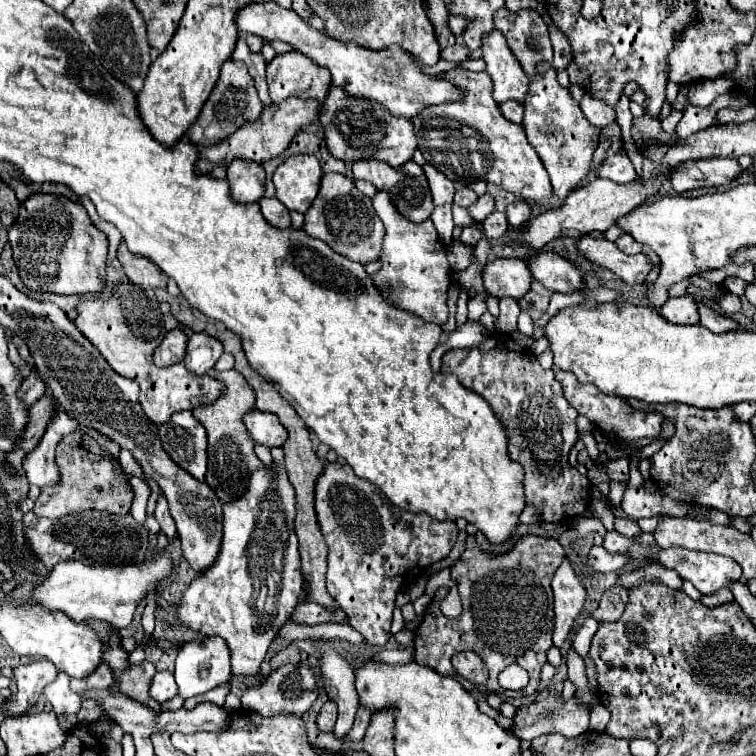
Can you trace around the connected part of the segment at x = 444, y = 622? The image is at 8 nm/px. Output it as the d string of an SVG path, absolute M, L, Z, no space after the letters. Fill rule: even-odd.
M526 534L516 540L516 544L504 554L484 552L474 536L468 536L466 550L460 560L450 568L452 580L458 582L458 592L462 600L462 614L458 620L450 620L442 614L440 602L446 598L448 588L440 588L424 612L424 620L416 634L416 654L418 664L434 668L442 676L458 678L452 670L450 658L454 652L472 650L480 654L488 666L490 680L480 686L472 686L462 676L458 678L468 692L478 694L498 694L502 698L530 696L538 690L540 670L548 662L546 652L552 646L554 632L554 600L552 600L552 576L564 558L564 548L556 538ZM520 664L528 670L530 682L520 692L508 692L498 684L498 674L510 666Z

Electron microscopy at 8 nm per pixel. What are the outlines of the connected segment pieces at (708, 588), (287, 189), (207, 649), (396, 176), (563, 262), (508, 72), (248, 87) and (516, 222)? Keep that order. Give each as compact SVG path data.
M666 548L658 552L658 562L676 570L682 578L690 580L702 594L714 594L720 588L730 588L742 576L742 568L718 554L688 552L684 548Z
M298 154L284 160L274 172L276 198L296 212L306 212L318 194L322 170L314 156Z
M210 636L204 640L192 640L192 642L184 642L178 650L178 658L176 658L176 684L178 684L178 696L182 698L190 698L190 696L198 696L206 690L212 690L220 684L226 684L232 678L232 666L230 666L230 648L226 644L226 640L222 640L220 636Z
M358 160L358 164L352 164L352 174L358 180L368 180L372 182L378 190L386 190L392 198L392 204L398 208L398 212L412 220L412 222L424 222L430 218L434 204L432 204L432 196L430 196L430 188L428 188L428 180L426 174L422 170L422 166L418 166L414 160L406 162L402 168L390 168L390 164L382 164L378 160Z
M540 250L532 256L528 256L526 264L532 272L532 278L538 280L544 288L548 288L552 292L570 294L570 292L576 292L578 288L582 288L580 270L556 252Z
M492 30L482 38L482 58L486 62L486 72L494 82L494 100L498 104L506 100L524 102L528 78L498 30Z
M226 60L220 72L220 78L210 94L210 98L206 100L198 120L188 128L186 136L190 138L190 142L200 144L200 146L214 146L220 140L224 140L226 136L234 134L238 128L242 128L246 122L258 120L262 114L262 102L258 98L258 92L254 88L252 76L248 74L246 66L242 62L236 60Z
M516 200L512 204L508 204L506 208L506 216L508 216L508 222L510 226L524 226L530 218L532 218L532 208L528 202L524 200Z

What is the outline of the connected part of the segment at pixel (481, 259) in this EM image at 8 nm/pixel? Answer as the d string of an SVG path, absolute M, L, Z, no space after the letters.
M483 235L480 242L478 242L474 247L475 256L482 267L484 267L487 263L487 256L489 254L490 247L490 241L486 235Z

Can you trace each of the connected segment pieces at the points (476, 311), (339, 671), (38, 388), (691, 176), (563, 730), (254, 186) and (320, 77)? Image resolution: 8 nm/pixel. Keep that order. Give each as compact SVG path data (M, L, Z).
M483 290L483 293L480 293L475 298L469 300L468 320L477 321L487 311L486 303L482 298L483 295L488 295L485 290Z
M316 642L316 650L322 652L320 666L322 666L322 684L328 692L330 700L338 704L338 720L334 726L334 736L342 740L350 726L354 724L356 708L358 708L358 692L354 688L354 672L350 664L334 652L334 648L326 642Z
M32 374L30 378L26 378L18 390L18 398L30 408L34 404L34 400L38 400L40 396L44 396L46 386L42 382L42 378L38 374Z
M694 160L674 170L670 182L672 188L682 194L696 188L718 188L730 184L740 172L742 168L738 166L738 160Z
M546 696L530 706L520 706L514 720L512 734L520 740L534 740L540 734L558 732L566 738L576 738L588 730L588 710L580 708L576 700L560 702Z
M232 160L226 174L230 182L230 194L236 202L258 202L264 196L266 174L262 164L254 164L252 160Z
M300 52L274 56L266 70L270 98L274 104L296 96L324 100L330 88L330 72Z

